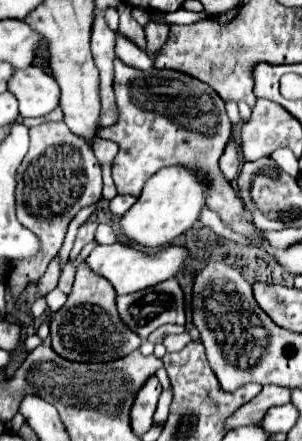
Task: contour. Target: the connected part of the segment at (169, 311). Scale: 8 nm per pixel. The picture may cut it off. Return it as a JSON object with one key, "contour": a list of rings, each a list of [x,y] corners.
{"contour":[[[174,278],[156,284],[152,288],[134,292],[134,294],[126,294],[126,296],[118,296],[116,300],[118,304],[118,312],[124,320],[124,324],[136,332],[140,338],[148,338],[148,334],[152,330],[156,330],[162,324],[184,324],[186,322],[186,314],[184,314],[184,294],[182,288],[178,286],[178,282]]]}

